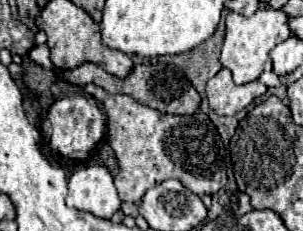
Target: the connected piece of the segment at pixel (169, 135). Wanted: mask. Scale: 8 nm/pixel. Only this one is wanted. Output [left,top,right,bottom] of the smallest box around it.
[86,85,228,205]

